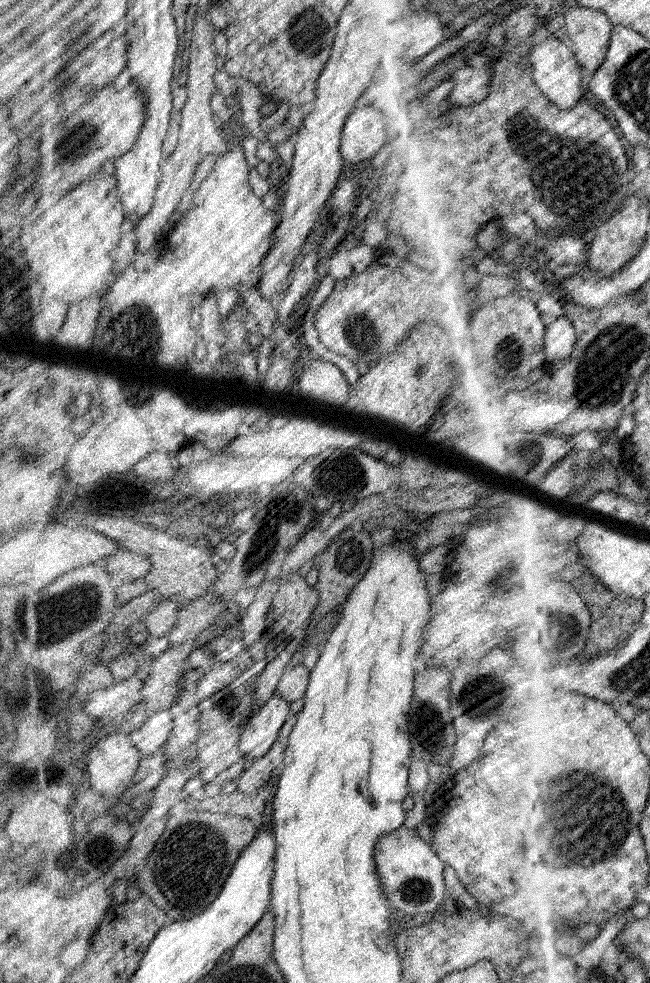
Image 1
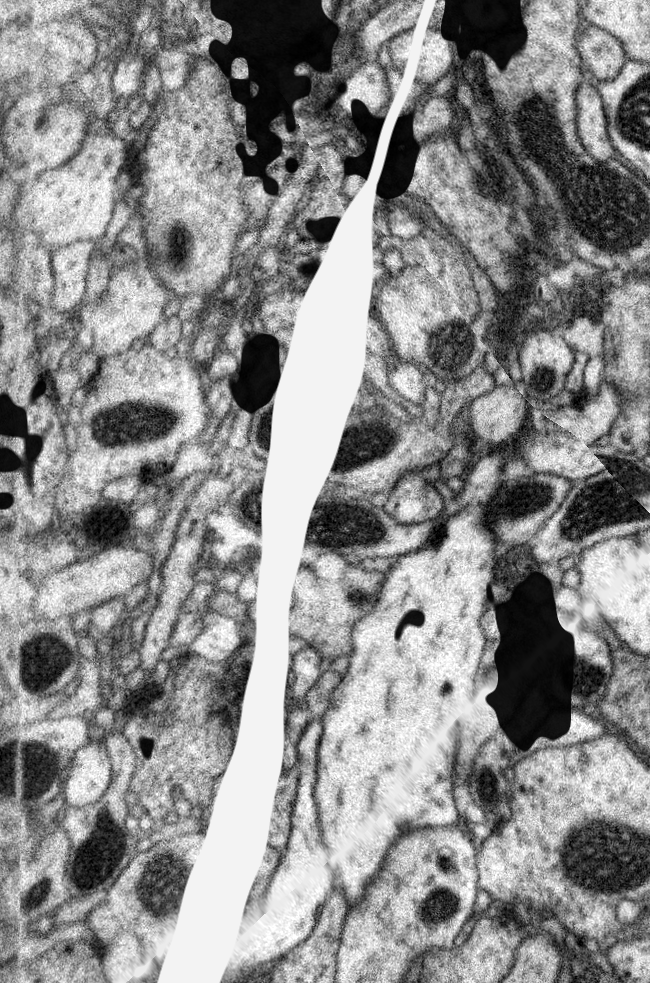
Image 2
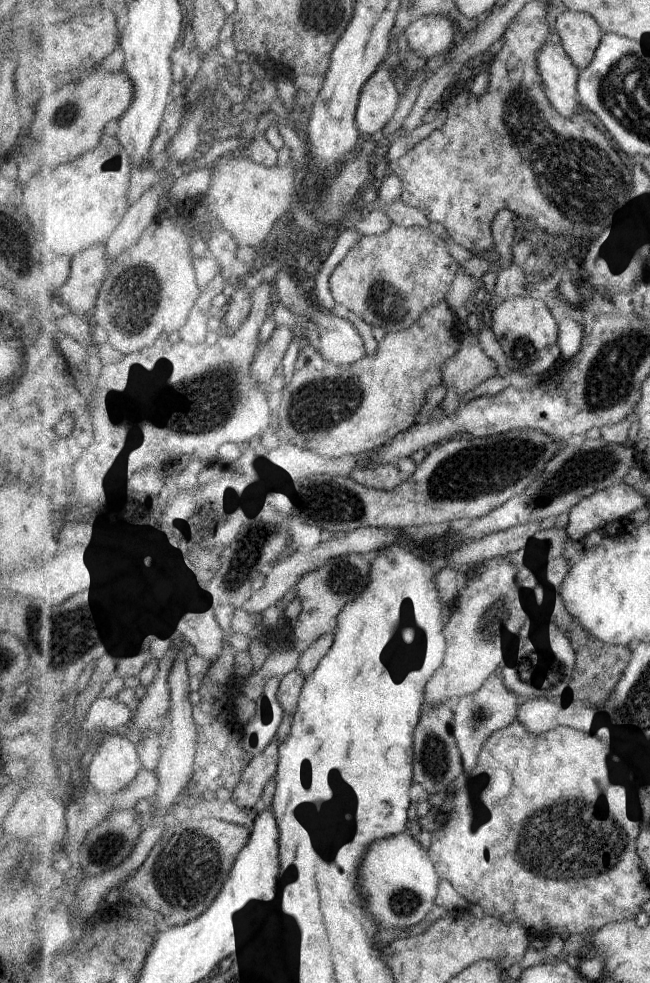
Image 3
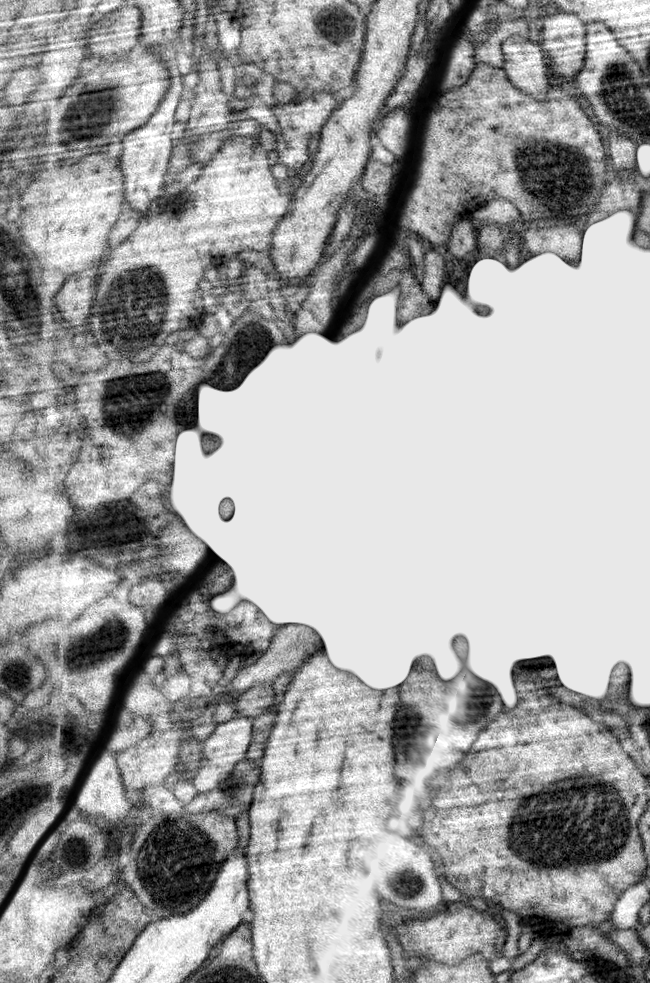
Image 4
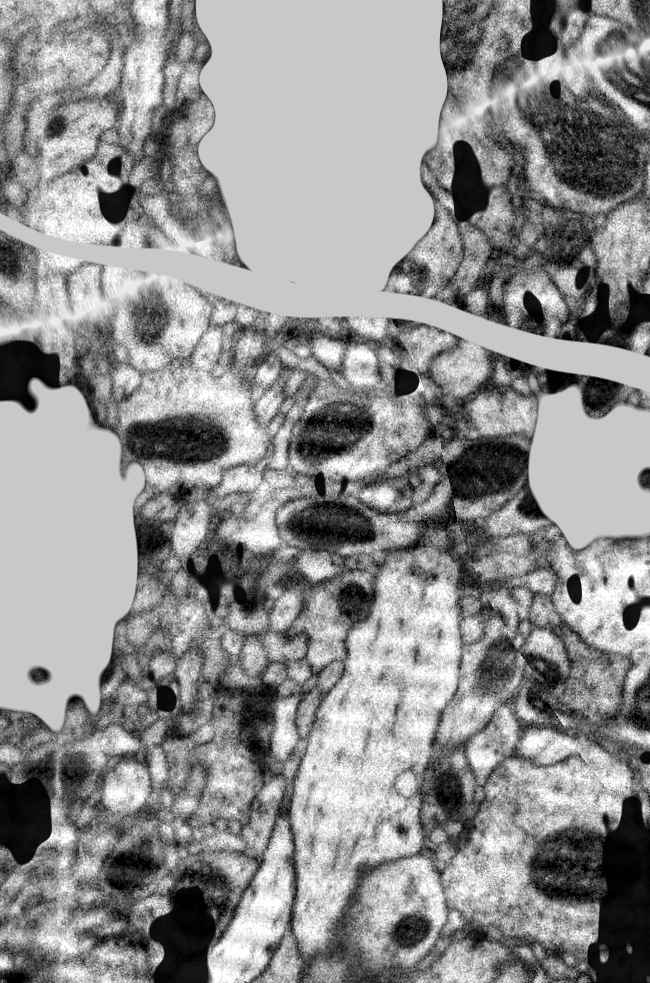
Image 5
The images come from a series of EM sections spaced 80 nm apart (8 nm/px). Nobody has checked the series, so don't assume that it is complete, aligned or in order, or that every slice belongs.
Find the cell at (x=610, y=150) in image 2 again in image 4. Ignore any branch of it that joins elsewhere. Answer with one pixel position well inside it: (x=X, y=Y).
(x=526, y=64)

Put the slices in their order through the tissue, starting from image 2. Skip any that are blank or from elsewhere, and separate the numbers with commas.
2, 5, 3, 1, 4

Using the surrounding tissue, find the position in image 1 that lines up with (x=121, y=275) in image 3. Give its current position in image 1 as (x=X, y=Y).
(x=119, y=321)

